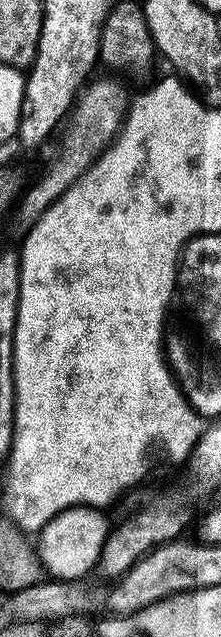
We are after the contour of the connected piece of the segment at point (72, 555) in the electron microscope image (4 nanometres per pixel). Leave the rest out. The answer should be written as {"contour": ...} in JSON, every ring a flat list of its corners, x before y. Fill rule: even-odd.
{"contour":[[69,507,41,528,35,546,42,568,48,576,57,581,75,581,84,578,92,567,94,570,101,557,102,545,111,530,111,524,104,515,96,507]]}

